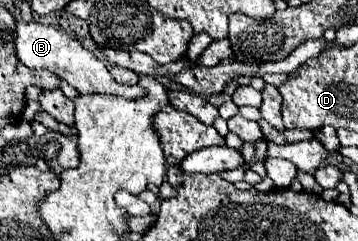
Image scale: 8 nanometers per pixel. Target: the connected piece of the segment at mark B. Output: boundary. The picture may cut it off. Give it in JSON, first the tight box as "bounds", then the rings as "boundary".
{"bounds":[16,21,144,99],"boundary":[[[18,21],[16,23],[16,55],[30,69],[46,69],[46,71],[56,73],[60,79],[70,83],[78,93],[106,93],[106,95],[116,95],[124,99],[144,97],[144,89],[140,85],[130,87],[130,85],[116,83],[112,75],[108,73],[104,61],[100,61],[96,55],[84,49],[82,43],[70,37],[66,31],[52,27],[52,25]]]}

